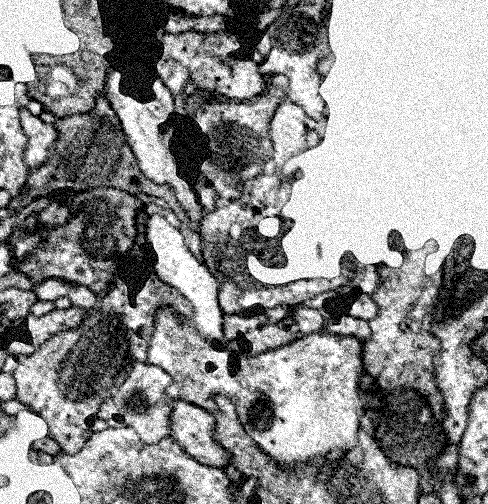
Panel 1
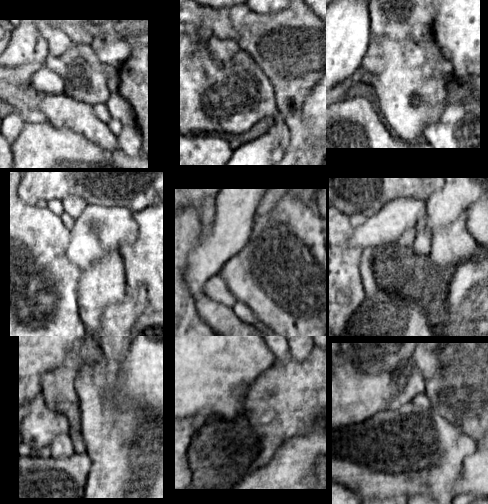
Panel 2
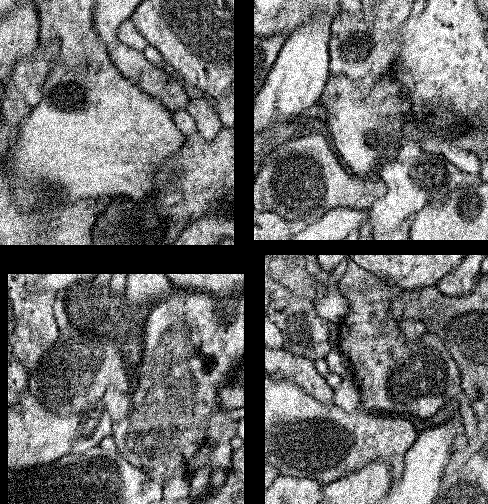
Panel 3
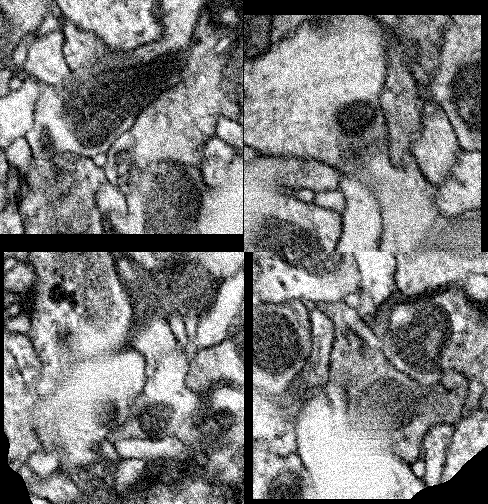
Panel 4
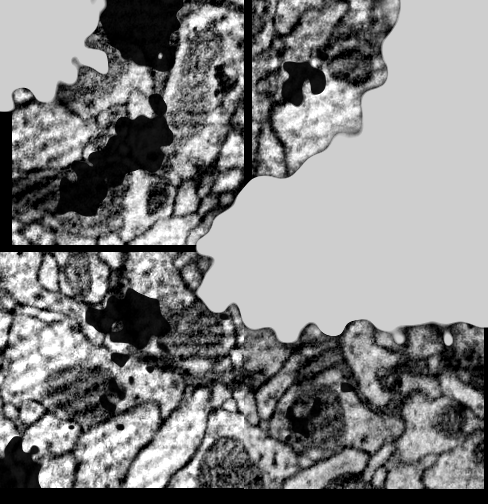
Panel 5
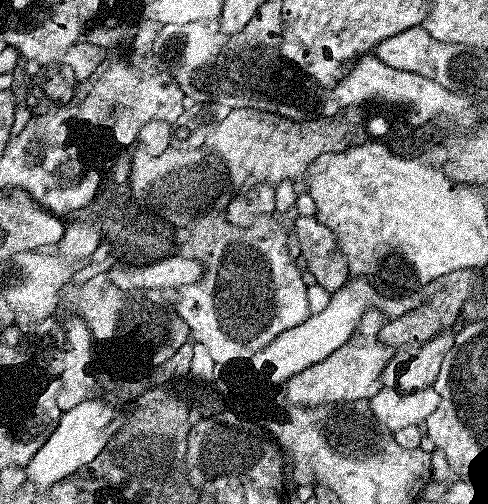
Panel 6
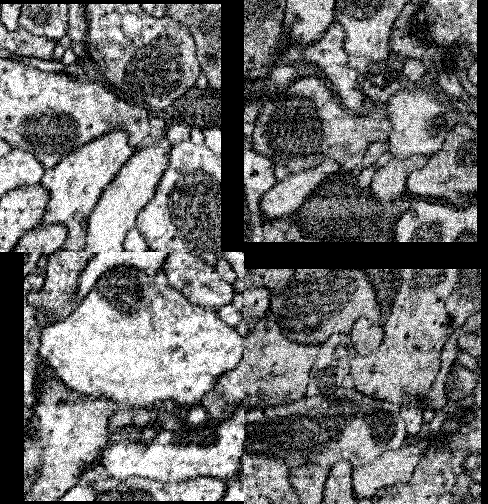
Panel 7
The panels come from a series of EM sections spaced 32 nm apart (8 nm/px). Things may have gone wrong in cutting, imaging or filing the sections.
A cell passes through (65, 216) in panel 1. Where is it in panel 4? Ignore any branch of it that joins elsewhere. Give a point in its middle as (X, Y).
(452, 379)

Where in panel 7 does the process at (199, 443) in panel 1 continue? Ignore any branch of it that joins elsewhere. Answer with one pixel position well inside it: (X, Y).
(21, 212)

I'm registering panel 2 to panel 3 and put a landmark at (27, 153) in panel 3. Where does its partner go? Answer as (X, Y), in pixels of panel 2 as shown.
(126, 386)

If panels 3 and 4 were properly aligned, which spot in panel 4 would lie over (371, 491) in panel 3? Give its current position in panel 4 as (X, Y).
(392, 236)

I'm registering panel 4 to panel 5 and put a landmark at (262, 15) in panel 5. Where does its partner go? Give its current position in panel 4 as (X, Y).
(457, 109)

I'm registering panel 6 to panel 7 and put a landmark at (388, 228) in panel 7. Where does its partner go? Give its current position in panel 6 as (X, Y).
(97, 202)

